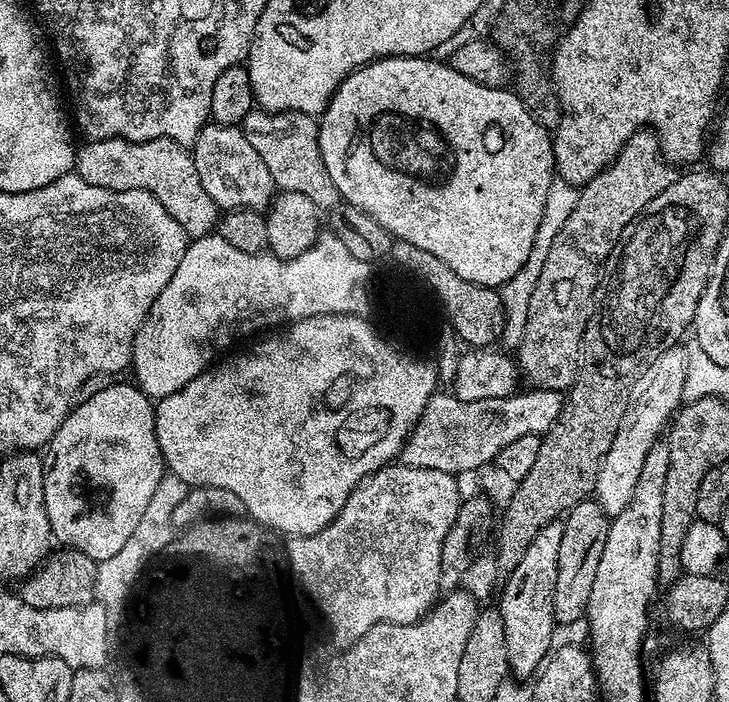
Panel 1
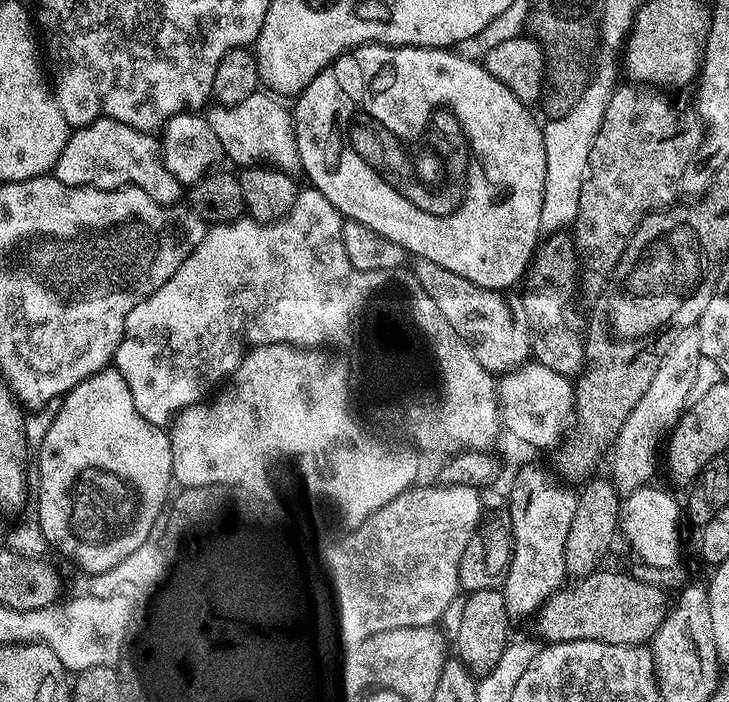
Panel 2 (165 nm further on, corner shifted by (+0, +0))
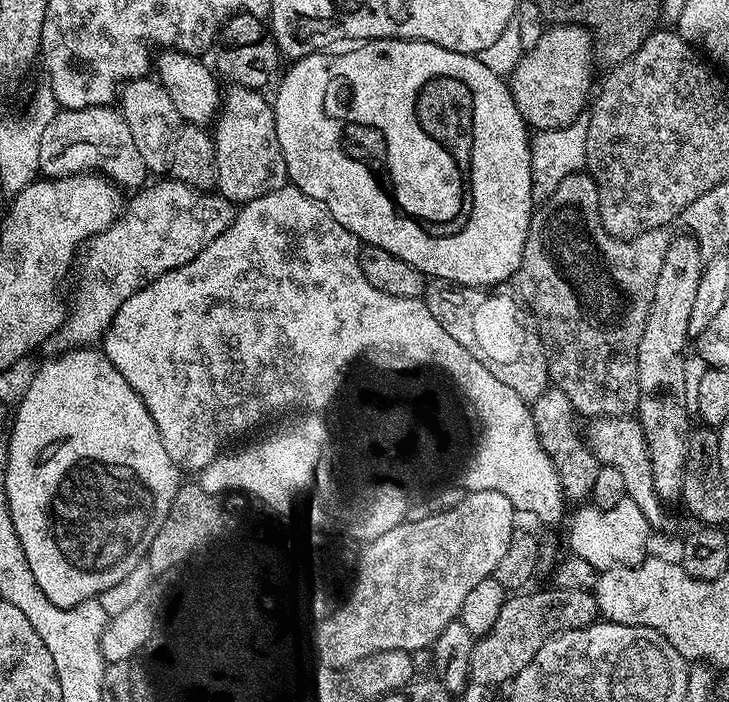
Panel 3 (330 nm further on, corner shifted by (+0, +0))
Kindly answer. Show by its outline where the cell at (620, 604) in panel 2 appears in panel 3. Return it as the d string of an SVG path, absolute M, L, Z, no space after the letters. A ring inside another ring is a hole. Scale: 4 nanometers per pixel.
M549 586L541 592L532 591L509 595L502 606L502 614L498 614L498 622L494 622L490 631L473 643L470 660L473 685L507 685L519 672L526 670L530 662L534 662L534 654L538 654L538 650L542 650L550 638L560 632L584 628L597 619L596 598L587 588L570 590Z

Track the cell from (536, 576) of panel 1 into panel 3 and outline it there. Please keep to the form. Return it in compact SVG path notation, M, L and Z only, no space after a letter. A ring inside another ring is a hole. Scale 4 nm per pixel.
M550 386L539 398L531 401L530 407L540 445L546 450L546 454L554 462L554 466L558 470L565 497L569 501L587 501L594 490L594 478L598 478L598 470L602 465L596 459L592 449L588 447L581 437L579 440L576 437L575 430L572 429L572 423L578 420L575 406L570 402L570 398L566 398L566 394L561 388Z

